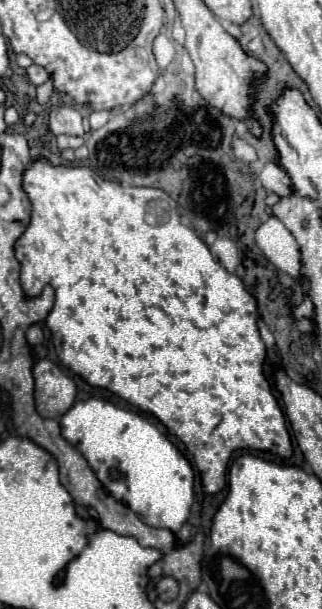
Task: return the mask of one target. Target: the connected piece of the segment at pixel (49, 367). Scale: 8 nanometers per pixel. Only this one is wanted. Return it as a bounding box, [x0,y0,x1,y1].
[33,360,75,420]

